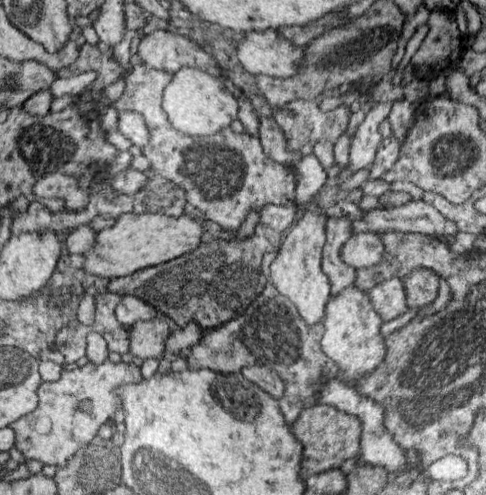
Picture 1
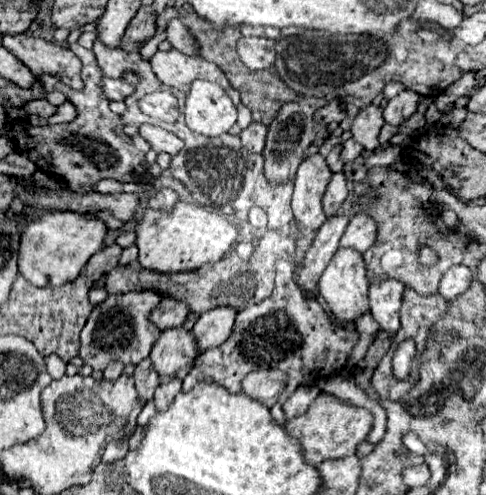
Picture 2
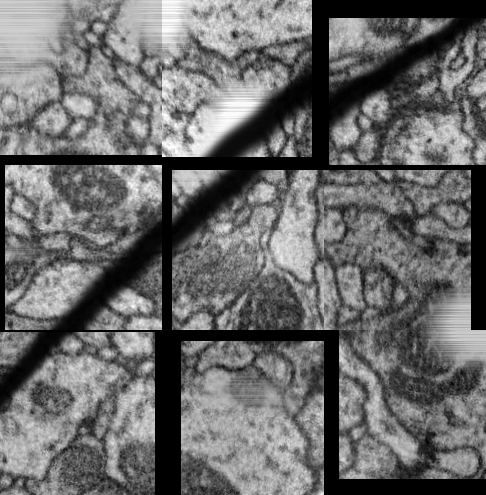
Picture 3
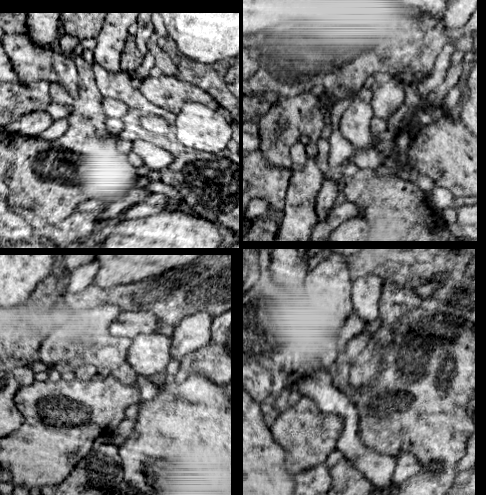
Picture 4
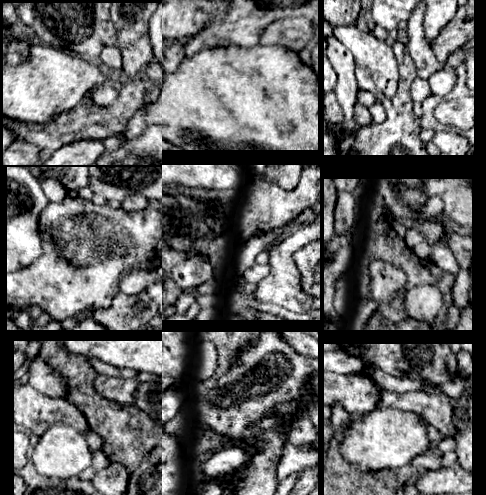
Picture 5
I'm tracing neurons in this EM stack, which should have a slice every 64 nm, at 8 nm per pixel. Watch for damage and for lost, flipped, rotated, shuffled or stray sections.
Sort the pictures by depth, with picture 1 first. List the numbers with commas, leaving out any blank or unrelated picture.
1, 3, 4, 2, 5

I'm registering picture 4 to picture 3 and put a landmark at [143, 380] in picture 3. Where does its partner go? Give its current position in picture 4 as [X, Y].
[155, 391]

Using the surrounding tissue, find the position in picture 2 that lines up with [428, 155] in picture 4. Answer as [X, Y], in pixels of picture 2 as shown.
[429, 160]

